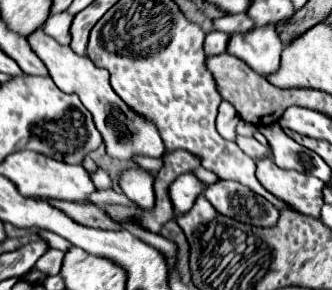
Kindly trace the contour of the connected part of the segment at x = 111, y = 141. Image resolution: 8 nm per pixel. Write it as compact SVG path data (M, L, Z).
M42 28L34 30L28 36L28 42L30 42L32 50L36 52L36 56L48 68L48 72L50 72L52 80L56 82L56 86L62 92L80 96L80 100L92 112L96 128L100 130L100 134L102 134L102 138L106 142L106 150L108 150L108 154L112 158L130 160L134 154L144 154L144 156L160 158L164 154L164 144L162 144L162 138L160 138L156 126L152 122L136 116L136 112L130 112L130 108L112 90L108 70L102 70L102 68L94 66L92 60L88 60L86 56L78 56L76 52L72 52L70 46L60 46L56 40L46 36Z

